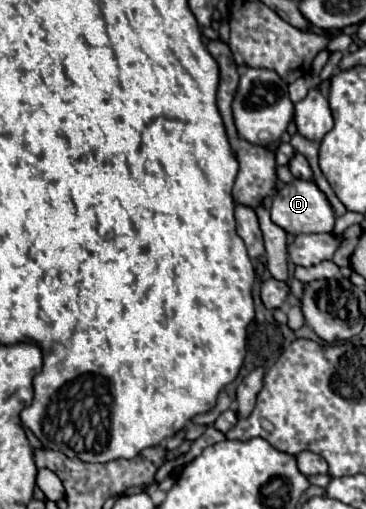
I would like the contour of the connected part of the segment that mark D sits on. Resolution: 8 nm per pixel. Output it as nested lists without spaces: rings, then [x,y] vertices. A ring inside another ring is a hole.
[[[294,178],[290,184],[284,184],[274,194],[272,206],[270,206],[272,222],[282,226],[288,234],[312,234],[312,232],[332,232],[334,228],[334,208],[330,206],[326,194],[316,186],[314,180],[302,180]]]

